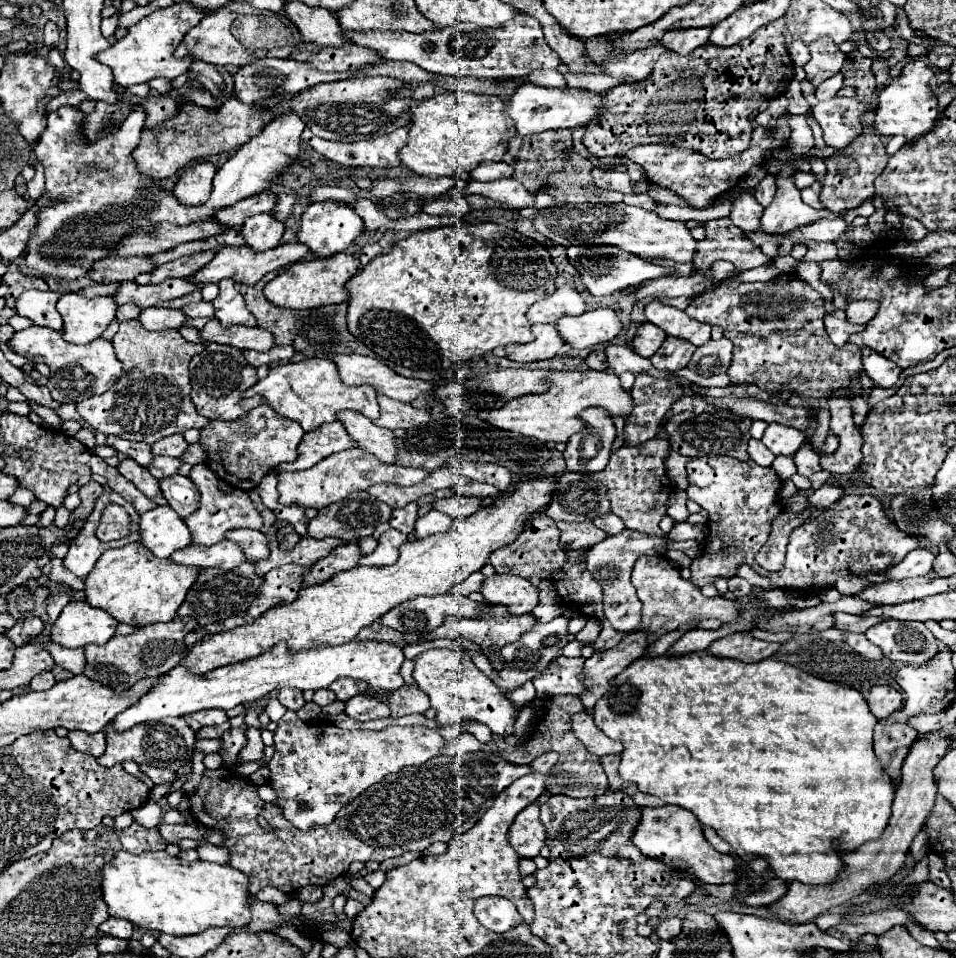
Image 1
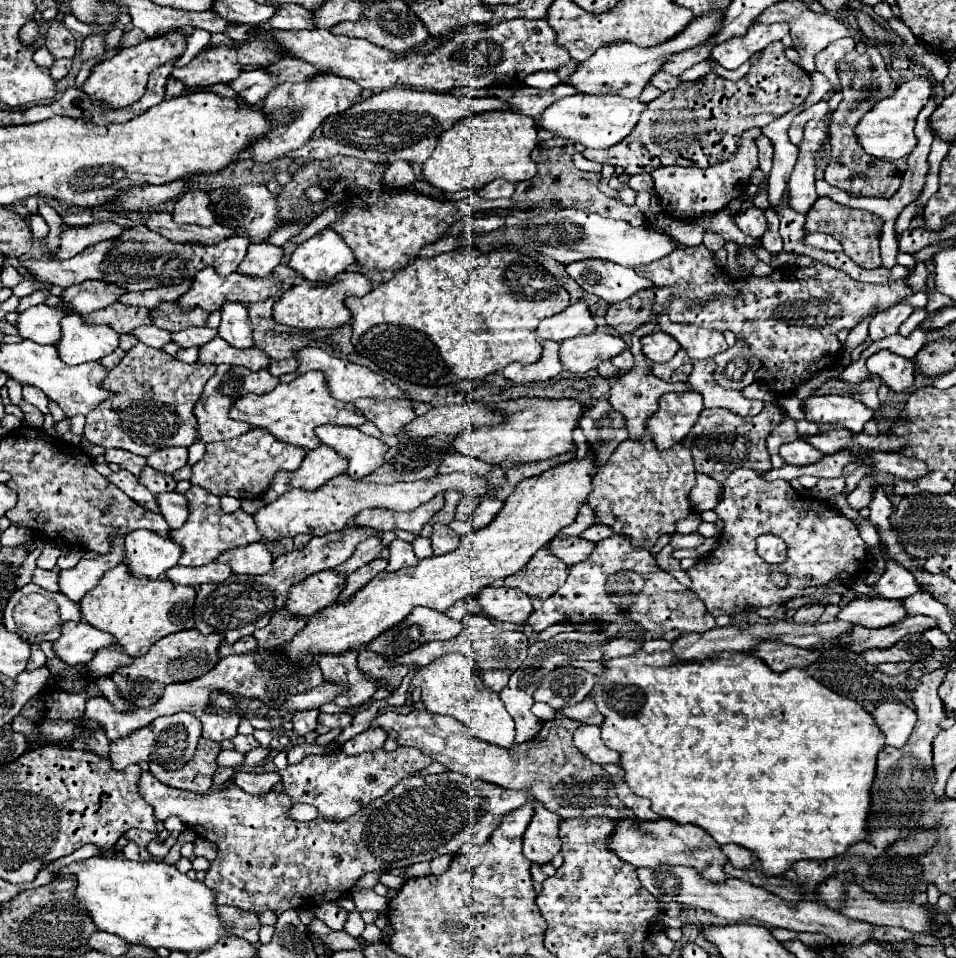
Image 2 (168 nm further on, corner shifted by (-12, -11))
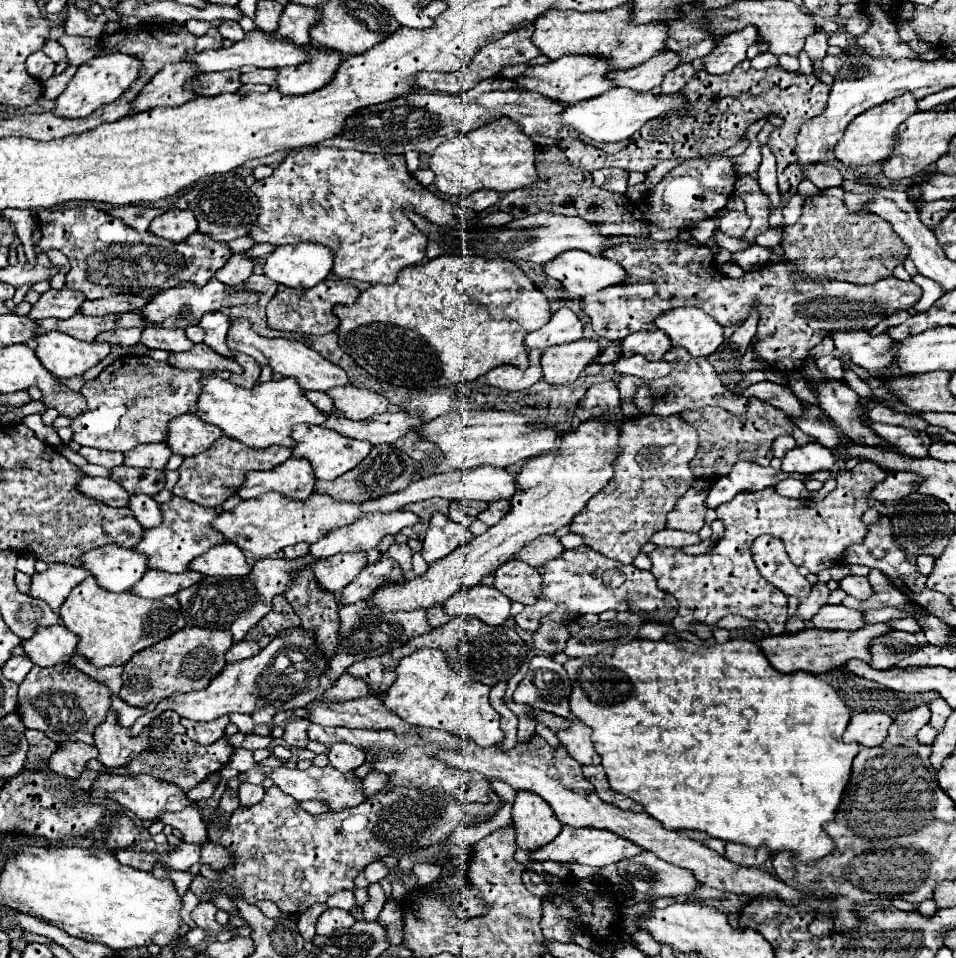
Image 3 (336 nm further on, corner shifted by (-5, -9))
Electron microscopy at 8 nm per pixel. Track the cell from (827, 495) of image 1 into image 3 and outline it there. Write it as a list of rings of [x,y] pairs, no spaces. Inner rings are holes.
[[[888,472],[888,476],[878,482],[872,490],[870,490],[870,498],[880,500],[880,502],[896,502],[900,498],[904,498],[908,492],[916,490],[916,480],[910,478],[910,474],[906,472]]]

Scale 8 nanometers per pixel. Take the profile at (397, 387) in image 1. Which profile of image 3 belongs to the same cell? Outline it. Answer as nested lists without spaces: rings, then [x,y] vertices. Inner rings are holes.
[[[238,320],[232,322],[230,330],[228,330],[228,346],[232,350],[238,350],[242,354],[252,356],[260,366],[270,364],[274,368],[274,372],[280,372],[282,376],[294,376],[304,390],[318,390],[318,392],[328,392],[330,388],[338,388],[338,386],[348,386],[350,378],[348,374],[338,368],[336,364],[324,360],[318,352],[314,352],[312,348],[304,346],[302,342],[294,342],[294,340],[286,340],[286,338],[262,338],[258,336],[250,324],[246,320]]]

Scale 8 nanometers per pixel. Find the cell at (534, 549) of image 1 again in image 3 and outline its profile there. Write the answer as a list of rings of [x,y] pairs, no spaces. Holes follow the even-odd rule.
[[[514,558],[494,572],[494,586],[512,602],[534,604],[542,594],[542,576],[534,566]]]

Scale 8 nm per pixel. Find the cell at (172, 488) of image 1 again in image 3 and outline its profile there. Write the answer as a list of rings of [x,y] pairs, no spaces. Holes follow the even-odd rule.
[[[146,494],[132,496],[130,510],[134,512],[136,520],[140,520],[140,524],[144,524],[144,528],[154,528],[154,526],[162,524],[160,504],[152,496],[146,496]]]

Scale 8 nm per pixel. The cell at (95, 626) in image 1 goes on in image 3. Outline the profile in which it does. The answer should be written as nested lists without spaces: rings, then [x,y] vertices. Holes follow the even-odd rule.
[[[46,626],[38,628],[32,638],[24,640],[24,654],[38,666],[56,666],[68,662],[76,652],[78,636],[70,632],[66,626]]]

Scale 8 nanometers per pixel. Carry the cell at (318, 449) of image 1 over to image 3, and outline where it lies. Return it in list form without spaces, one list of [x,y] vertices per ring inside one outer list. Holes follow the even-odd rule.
[[[290,458],[274,470],[248,472],[238,496],[250,500],[266,492],[280,492],[288,498],[306,500],[314,492],[314,484],[316,476],[312,464],[304,458]]]

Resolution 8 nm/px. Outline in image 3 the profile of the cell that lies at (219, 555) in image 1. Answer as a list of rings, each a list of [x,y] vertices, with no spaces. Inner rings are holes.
[[[148,570],[138,584],[132,586],[132,592],[142,596],[142,598],[162,598],[168,594],[176,594],[182,588],[188,588],[196,582],[200,582],[204,576],[200,572],[180,572],[180,574],[170,574],[162,570]]]

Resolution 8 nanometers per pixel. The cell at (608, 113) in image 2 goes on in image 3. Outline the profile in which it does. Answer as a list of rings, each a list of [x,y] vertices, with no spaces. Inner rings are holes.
[[[614,88],[612,92],[604,92],[602,96],[596,96],[592,100],[582,100],[578,104],[572,104],[564,108],[558,118],[572,126],[578,134],[588,136],[594,142],[620,142],[628,140],[644,122],[650,118],[666,118],[670,112],[684,114],[686,104],[682,94],[652,94],[652,92],[634,92],[630,88]]]

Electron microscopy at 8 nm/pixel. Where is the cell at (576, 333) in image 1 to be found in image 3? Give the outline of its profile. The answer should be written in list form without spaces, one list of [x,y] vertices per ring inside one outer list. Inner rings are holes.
[[[576,340],[546,348],[542,352],[544,378],[550,384],[572,382],[600,354],[600,350],[602,348],[596,340]]]

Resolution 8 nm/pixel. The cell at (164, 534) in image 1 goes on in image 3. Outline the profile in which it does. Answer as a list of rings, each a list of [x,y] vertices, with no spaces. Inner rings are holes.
[[[108,544],[88,552],[82,558],[82,566],[92,572],[102,588],[124,592],[130,590],[148,570],[148,556],[134,548]]]

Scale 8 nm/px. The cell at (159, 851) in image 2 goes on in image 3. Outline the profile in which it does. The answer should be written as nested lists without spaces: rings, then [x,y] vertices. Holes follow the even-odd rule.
[[[166,870],[169,878],[174,882],[178,890],[178,894],[183,896],[185,892],[189,889],[192,880],[194,880],[195,876],[192,876],[188,871],[172,871]]]

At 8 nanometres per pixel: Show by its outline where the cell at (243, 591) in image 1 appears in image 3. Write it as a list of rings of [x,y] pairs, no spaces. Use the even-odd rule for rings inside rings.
[[[312,554],[300,556],[300,558],[260,558],[254,566],[252,572],[248,574],[248,580],[254,586],[246,586],[246,576],[244,578],[204,578],[202,582],[194,584],[192,588],[184,588],[178,594],[184,618],[188,626],[196,628],[212,628],[212,630],[228,630],[232,632],[234,642],[242,640],[246,632],[256,626],[270,610],[272,610],[272,600],[278,594],[284,594],[292,582],[294,574],[310,568],[316,562]]]

